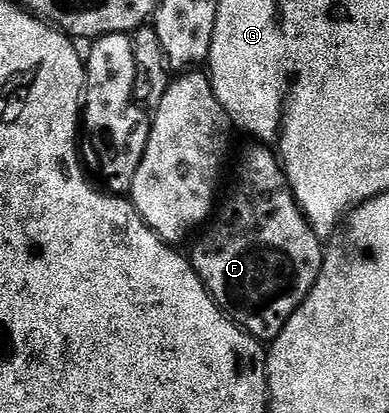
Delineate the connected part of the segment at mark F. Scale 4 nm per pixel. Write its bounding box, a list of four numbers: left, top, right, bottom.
[191,143,325,343]

